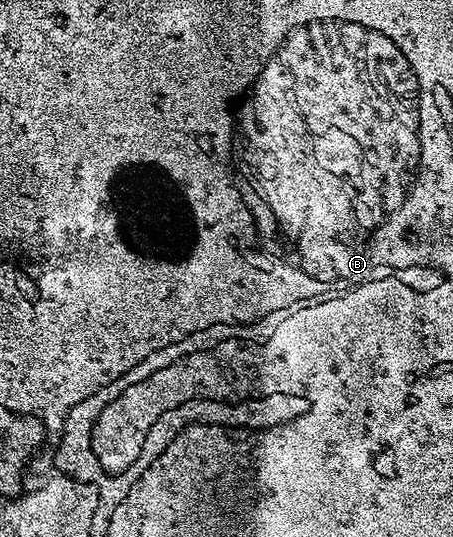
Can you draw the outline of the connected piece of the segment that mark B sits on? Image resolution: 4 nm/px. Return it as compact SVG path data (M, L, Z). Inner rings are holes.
M307 17L307 21L299 21L299 25L291 25L279 41L275 41L275 49L267 53L263 65L251 73L251 81L247 85L235 89L229 98L231 106L227 108L227 181L231 181L231 189L235 189L235 197L239 197L239 205L247 209L247 217L251 217L251 233L255 233L255 249L263 253L263 257L271 257L271 261L285 261L285 301L288 306L312 305L313 303L325 303L336 299L346 299L347 293L355 293L355 289L368 289L370 285L380 285L402 278L409 268L409 259L400 257L393 242L387 237L387 225L399 213L403 213L403 205L411 201L415 189L419 189L419 181L423 181L423 77L419 77L419 69L415 69L415 61L407 57L407 49L399 45L399 37L391 37L387 29L379 29L379 25L363 25L363 21L351 21L351 17Z

